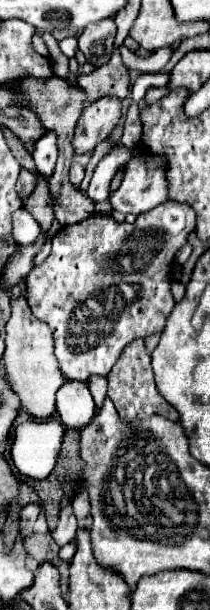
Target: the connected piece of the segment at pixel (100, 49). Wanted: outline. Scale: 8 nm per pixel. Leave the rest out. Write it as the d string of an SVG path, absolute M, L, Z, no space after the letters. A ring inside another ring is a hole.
M104 19L100 23L88 25L82 31L82 35L78 37L78 47L84 53L84 57L98 67L110 61L110 55L114 51L114 35L114 19Z

